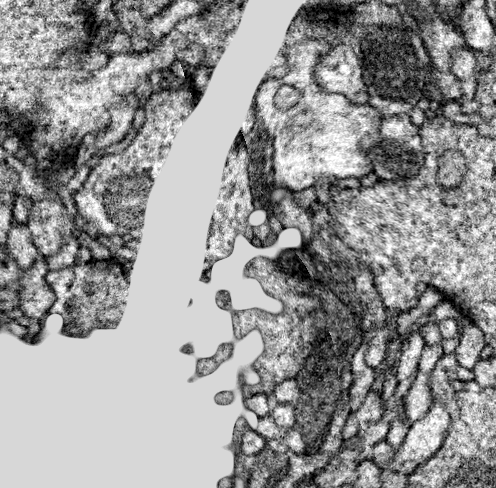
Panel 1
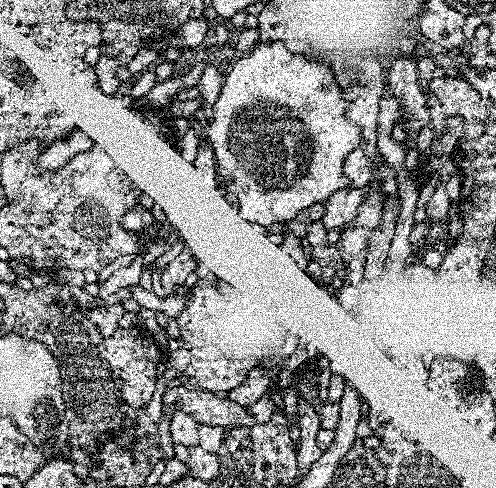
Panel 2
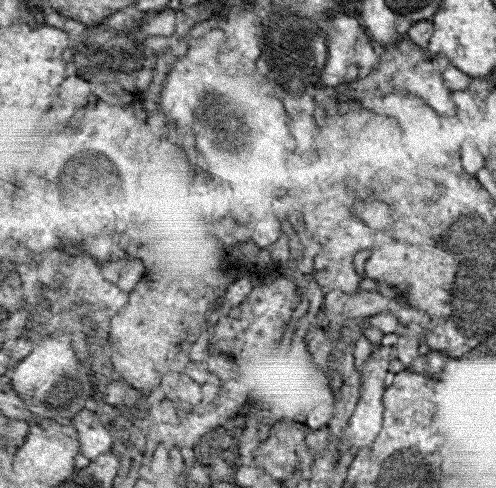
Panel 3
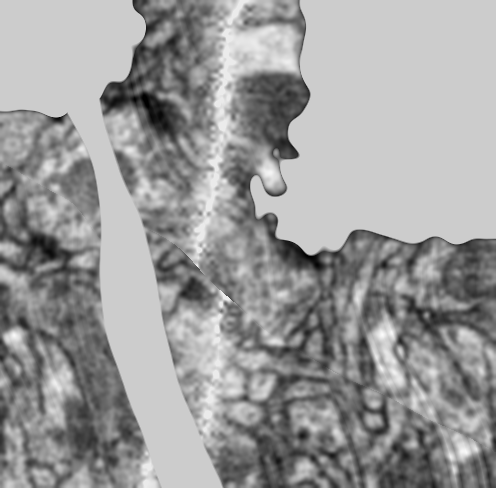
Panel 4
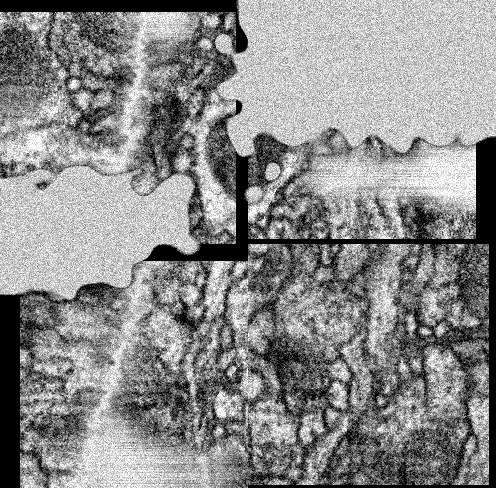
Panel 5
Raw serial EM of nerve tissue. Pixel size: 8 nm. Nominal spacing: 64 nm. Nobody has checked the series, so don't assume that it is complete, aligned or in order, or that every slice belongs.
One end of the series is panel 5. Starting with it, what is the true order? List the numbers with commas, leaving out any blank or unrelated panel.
5, 2, 4, 3, 1

